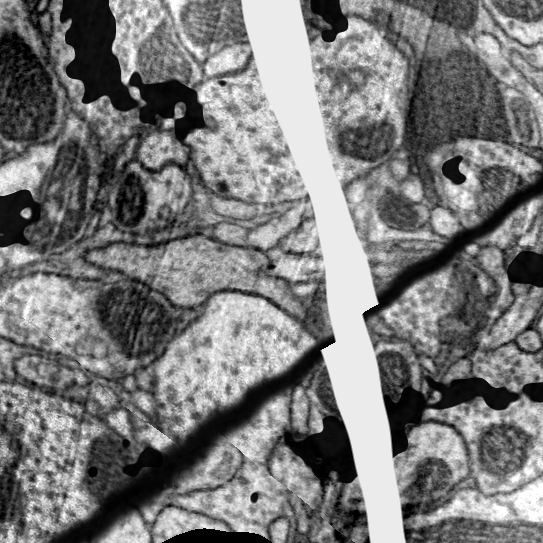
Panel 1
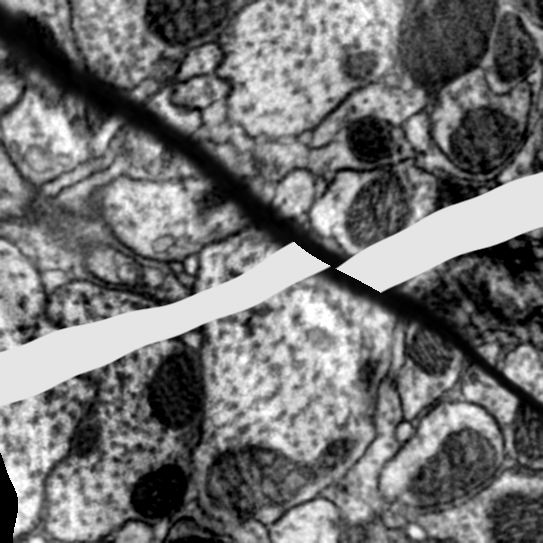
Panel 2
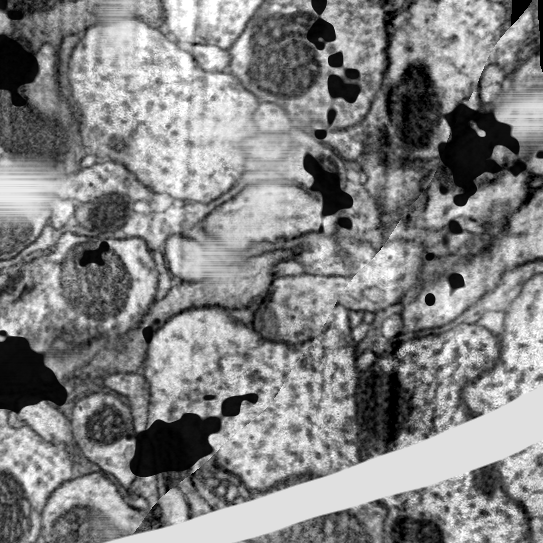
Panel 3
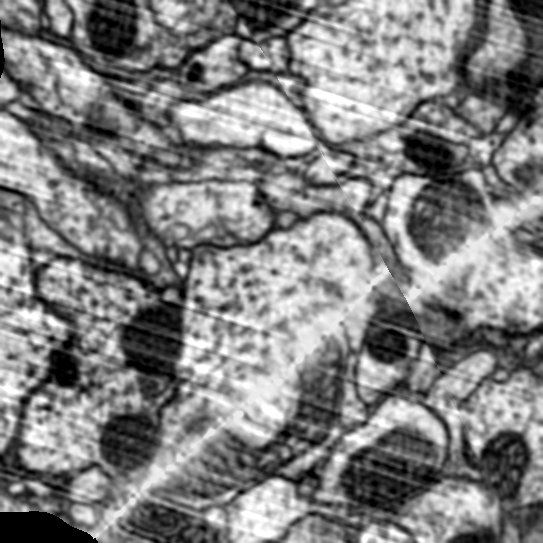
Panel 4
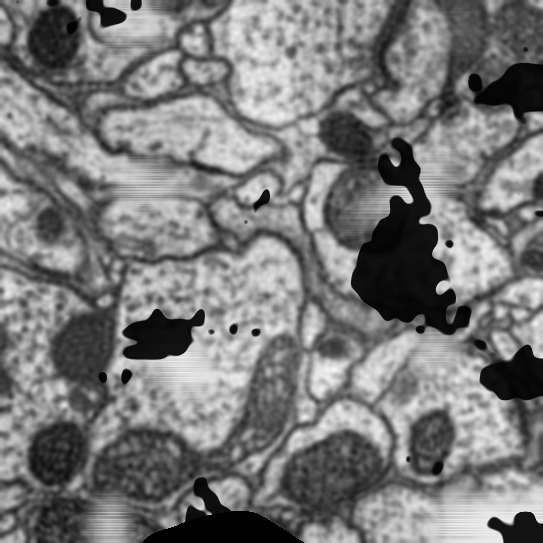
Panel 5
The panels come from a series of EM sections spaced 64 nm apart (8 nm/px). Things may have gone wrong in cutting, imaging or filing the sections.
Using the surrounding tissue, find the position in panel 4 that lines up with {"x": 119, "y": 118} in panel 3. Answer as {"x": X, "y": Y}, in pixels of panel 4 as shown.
{"x": 425, "y": 58}

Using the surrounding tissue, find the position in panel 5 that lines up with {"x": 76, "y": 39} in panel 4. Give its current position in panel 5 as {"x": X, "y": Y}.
{"x": 15, "y": 49}

